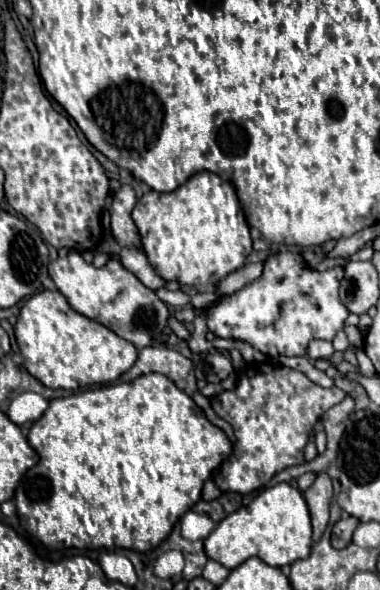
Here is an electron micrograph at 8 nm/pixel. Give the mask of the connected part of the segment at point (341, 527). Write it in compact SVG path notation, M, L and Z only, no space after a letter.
M344 515L332 529L332 545L336 549L344 549L352 541L352 533L360 521L352 515Z

